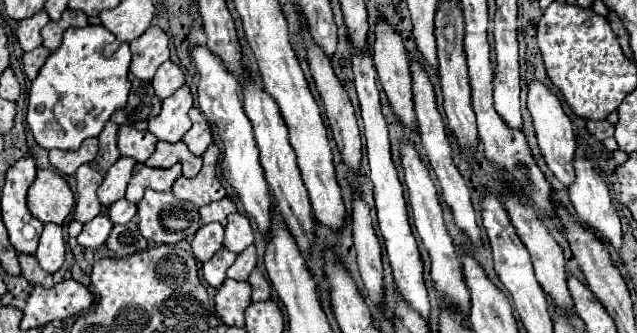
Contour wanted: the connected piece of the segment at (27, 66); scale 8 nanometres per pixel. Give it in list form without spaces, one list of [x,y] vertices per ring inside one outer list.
[[[38,46],[36,50],[24,54],[24,58],[22,58],[22,62],[24,62],[24,72],[28,74],[30,80],[34,80],[34,78],[38,76],[40,68],[44,66],[44,62],[46,62],[46,58],[48,58],[50,54],[52,54],[52,52],[50,52],[48,48],[44,48],[44,46]]]

